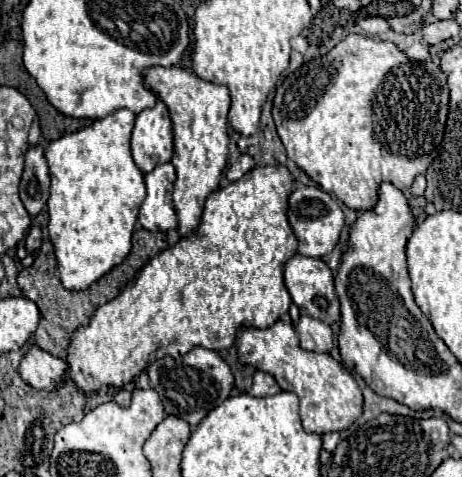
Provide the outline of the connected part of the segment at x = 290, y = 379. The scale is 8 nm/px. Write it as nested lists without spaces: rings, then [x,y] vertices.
[[[276,321],[268,329],[240,329],[236,339],[238,359],[242,363],[252,363],[258,371],[270,373],[280,389],[292,391],[300,399],[300,419],[306,433],[332,433],[348,429],[364,409],[364,399],[358,383],[348,373],[344,365],[330,357],[330,353],[304,351],[298,345],[298,335],[292,325]]]

